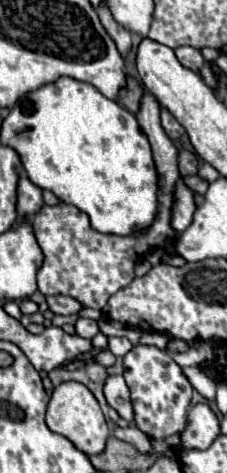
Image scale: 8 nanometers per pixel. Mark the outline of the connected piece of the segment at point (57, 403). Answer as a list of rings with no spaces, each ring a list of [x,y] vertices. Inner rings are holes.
[[[67,381],[67,383],[61,383],[59,387],[55,387],[51,401],[47,405],[47,427],[53,433],[69,439],[75,445],[75,449],[79,449],[85,455],[103,453],[105,443],[111,435],[109,425],[101,413],[97,399],[93,397],[93,393],[85,385],[75,383],[75,381]]]

